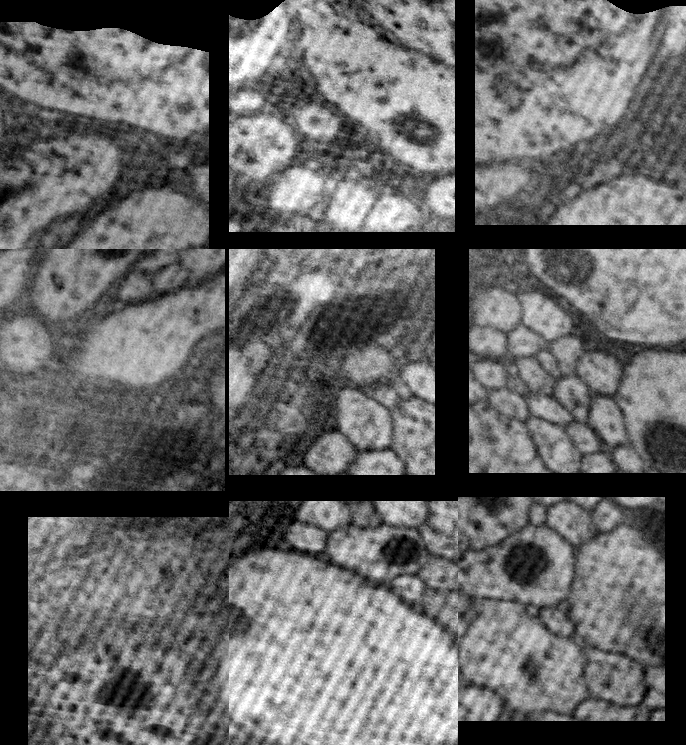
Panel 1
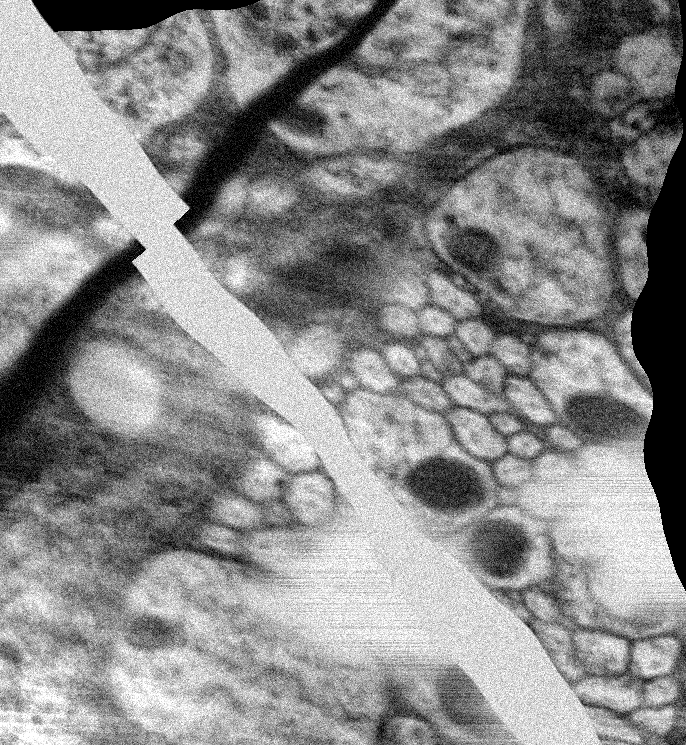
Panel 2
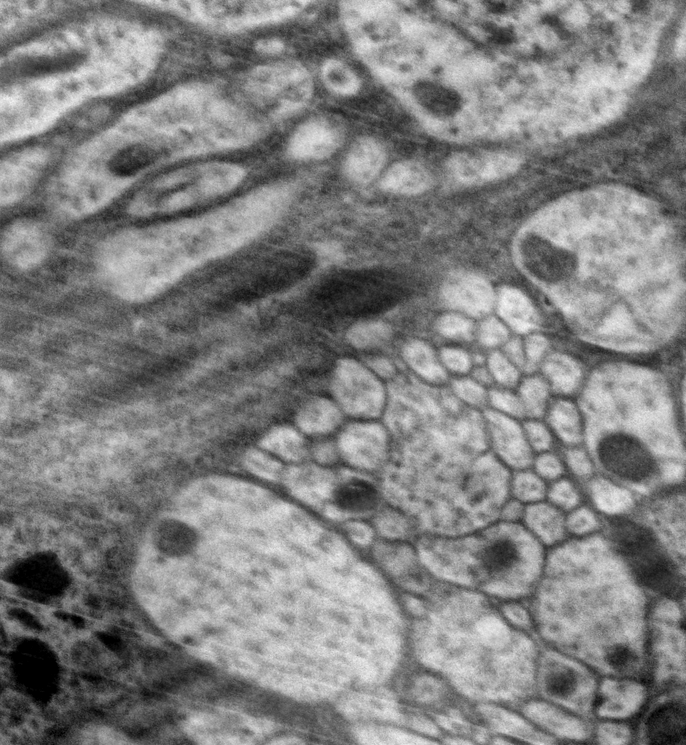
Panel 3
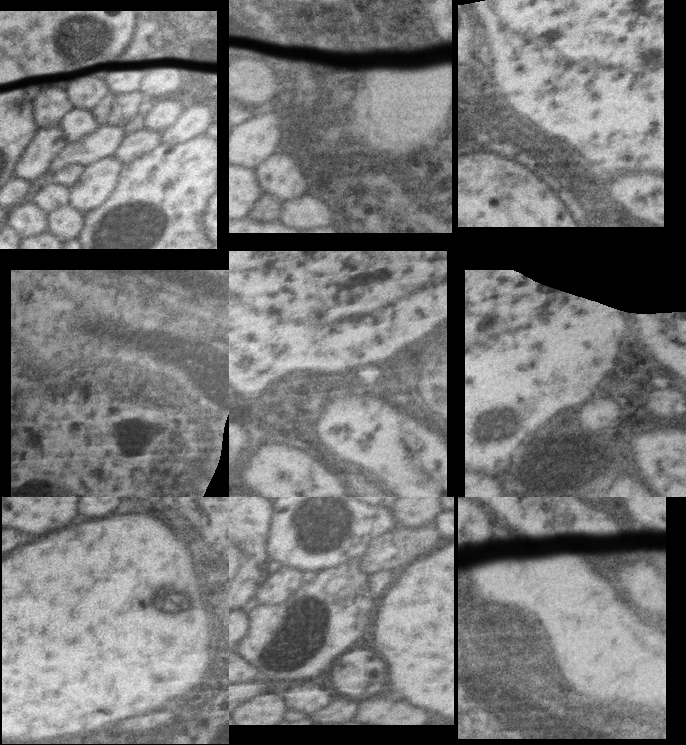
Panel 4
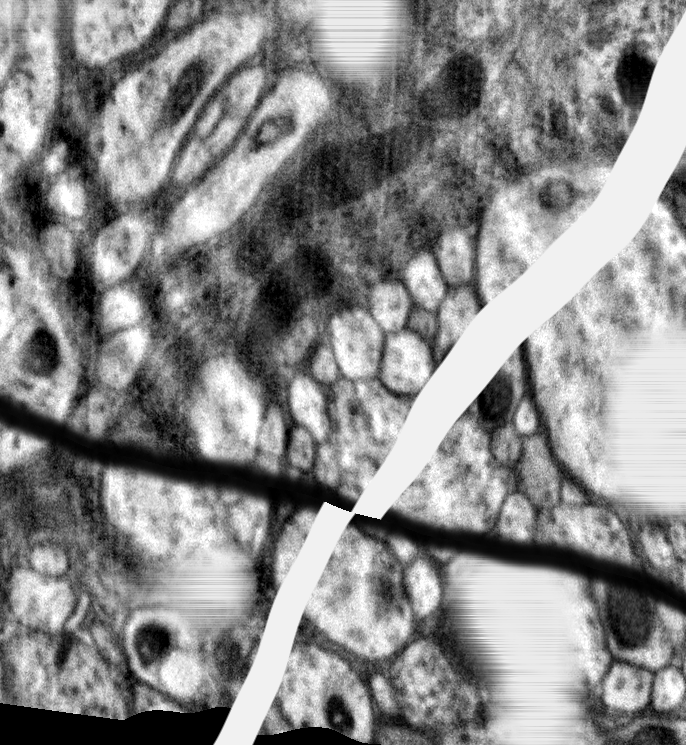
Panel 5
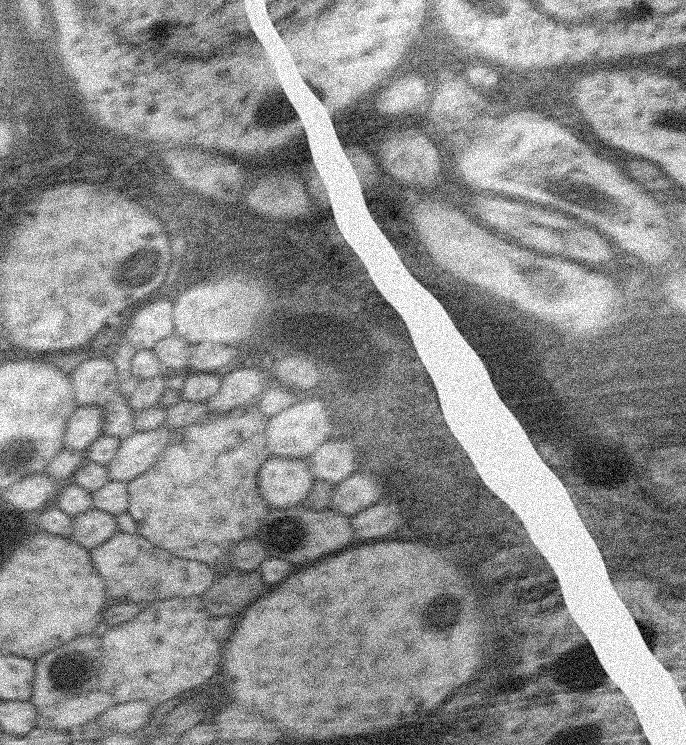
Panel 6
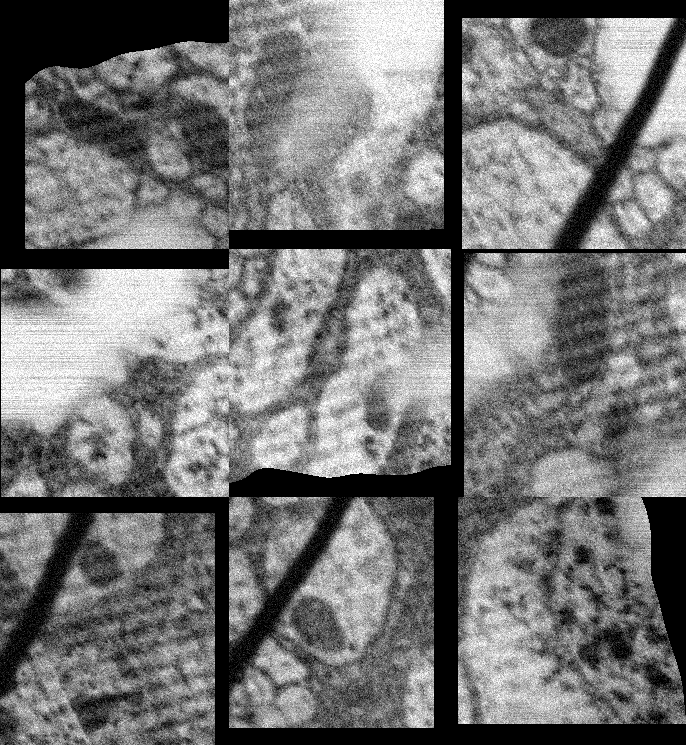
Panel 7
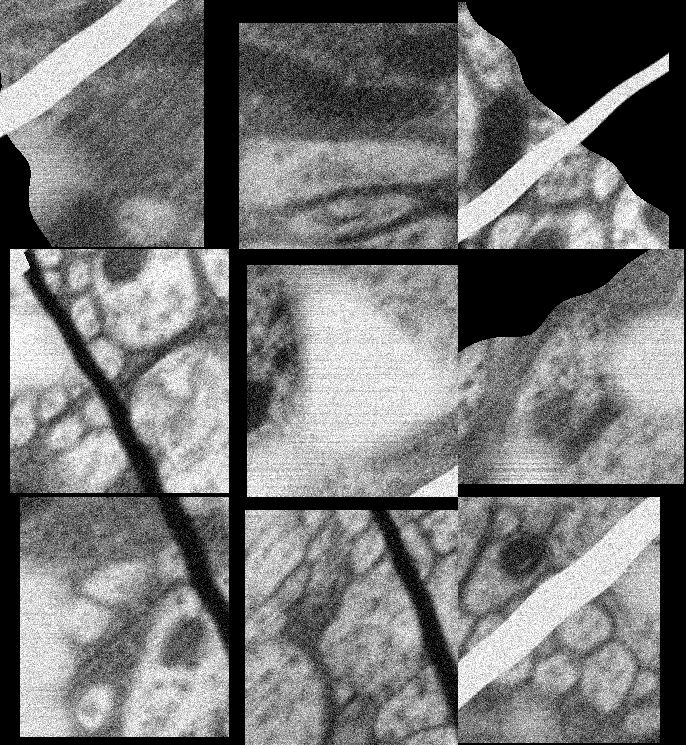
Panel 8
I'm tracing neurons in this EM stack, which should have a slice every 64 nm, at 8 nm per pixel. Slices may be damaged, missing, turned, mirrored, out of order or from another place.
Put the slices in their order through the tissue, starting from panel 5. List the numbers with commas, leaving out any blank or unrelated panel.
5, 6, 8, 3, 1, 7, 2, 4

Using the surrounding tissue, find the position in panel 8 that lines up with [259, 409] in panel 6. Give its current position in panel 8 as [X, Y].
[652, 670]

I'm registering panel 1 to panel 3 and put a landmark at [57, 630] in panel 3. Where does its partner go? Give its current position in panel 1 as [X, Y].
[150, 744]

